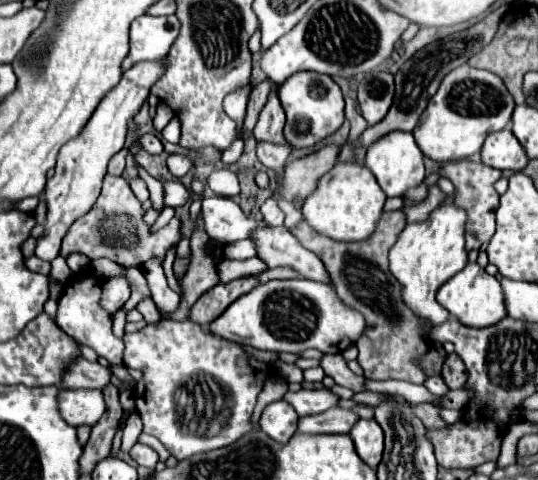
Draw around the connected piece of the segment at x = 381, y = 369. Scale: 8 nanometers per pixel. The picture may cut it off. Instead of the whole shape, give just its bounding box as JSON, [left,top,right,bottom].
[292,210,430,384]

